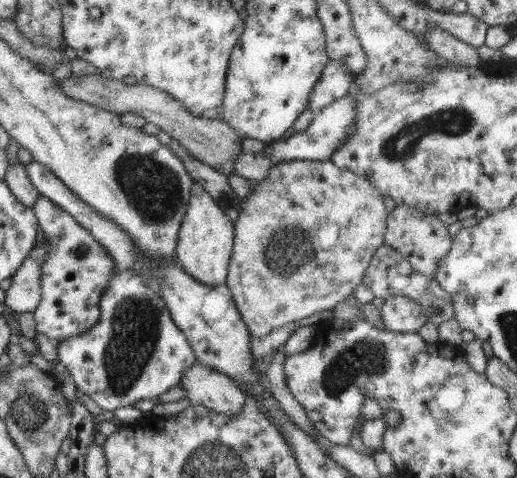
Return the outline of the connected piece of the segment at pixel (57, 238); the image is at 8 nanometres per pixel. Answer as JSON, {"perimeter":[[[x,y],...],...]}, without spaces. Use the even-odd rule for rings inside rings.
{"perimeter":[[[40,196],[32,209],[38,224],[44,231],[44,239],[47,244],[47,253],[41,268],[41,301],[32,311],[35,320],[35,329],[52,340],[61,341],[68,337],[79,335],[90,330],[90,327],[98,322],[100,314],[100,301],[105,295],[107,284],[111,283],[113,271],[119,267],[114,259],[108,254],[108,249],[87,231],[75,218],[59,208],[55,203],[44,196]]]}

